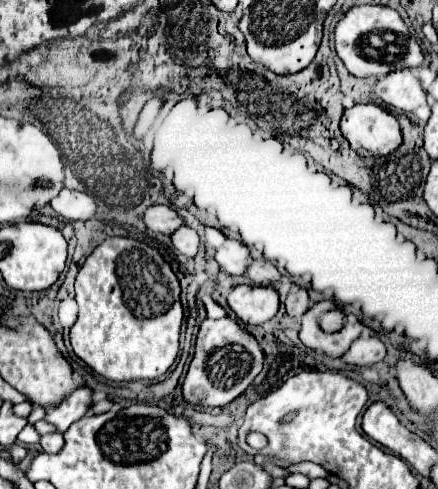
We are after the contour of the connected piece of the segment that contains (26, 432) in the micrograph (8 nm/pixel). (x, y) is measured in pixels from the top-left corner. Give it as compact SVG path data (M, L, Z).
M26 424L26 428L18 434L18 440L20 440L20 442L24 442L24 444L38 444L40 434L34 430L34 426L32 426L32 424Z

